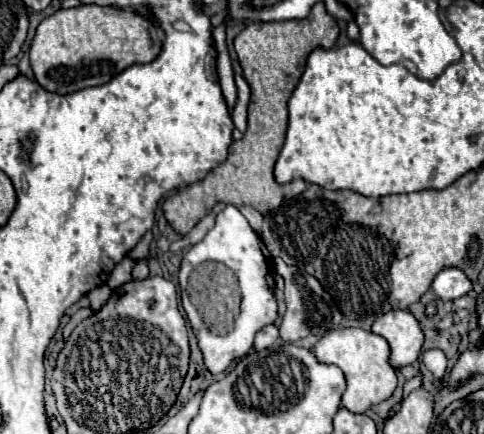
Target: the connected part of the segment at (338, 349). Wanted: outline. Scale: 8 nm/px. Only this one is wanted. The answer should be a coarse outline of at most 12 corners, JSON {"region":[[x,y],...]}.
{"region":[[336,329],[314,345],[346,377],[342,407],[364,413],[396,389],[384,337]]}

